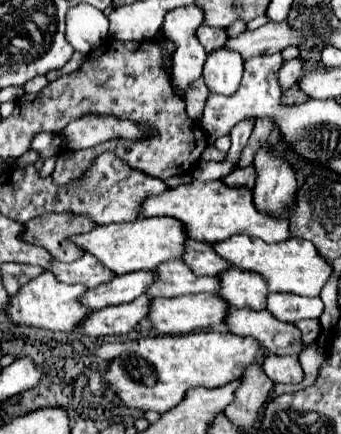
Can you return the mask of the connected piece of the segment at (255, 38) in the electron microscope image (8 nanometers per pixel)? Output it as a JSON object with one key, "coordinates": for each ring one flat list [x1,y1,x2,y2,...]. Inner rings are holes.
{"coordinates":[[235,22,227,28,229,38,225,42,227,50,235,50,243,56,243,60,263,54,281,52,289,44,299,44,305,40,305,34,301,30,295,30,289,24,263,24,261,28,253,32,245,32,245,22],[239,34,239,36,237,36]]}

